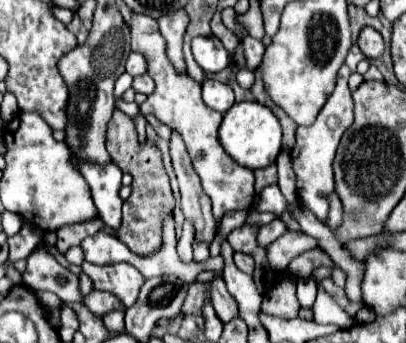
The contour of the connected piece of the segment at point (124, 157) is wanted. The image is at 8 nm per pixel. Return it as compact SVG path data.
M115 108L115 114L111 116L107 124L107 136L105 146L111 156L111 160L123 170L133 176L131 184L131 196L123 202L123 224L115 230L115 236L131 248L131 252L139 256L149 256L161 248L161 234L163 234L163 220L167 216L173 216L175 200L169 186L169 176L163 168L161 150L151 140L139 142L137 130L133 126L133 120Z

